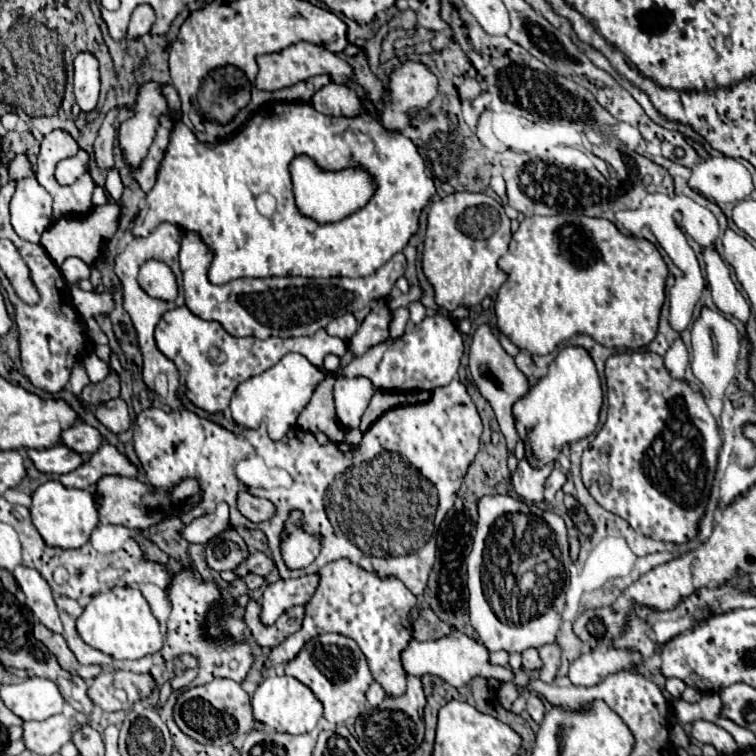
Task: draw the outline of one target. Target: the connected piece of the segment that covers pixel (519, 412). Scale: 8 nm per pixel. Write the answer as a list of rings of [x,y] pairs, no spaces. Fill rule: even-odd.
[[[581,346],[563,348],[551,362],[549,372],[539,380],[539,384],[531,388],[529,394],[513,406],[519,438],[529,440],[531,458],[535,460],[535,466],[541,468],[543,464],[555,462],[565,444],[589,436],[599,422],[601,404],[603,404],[601,382],[589,352]],[[527,420],[537,420],[533,430],[529,432],[525,428]]]

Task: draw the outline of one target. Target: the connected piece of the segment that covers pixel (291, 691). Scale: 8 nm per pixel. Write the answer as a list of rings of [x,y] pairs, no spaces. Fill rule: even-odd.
[[[271,674],[263,680],[263,684],[259,684],[259,688],[253,694],[253,714],[269,730],[289,732],[289,734],[305,734],[305,732],[311,732],[317,726],[319,718],[323,716],[323,704],[311,692],[311,688],[301,684],[299,680],[285,676],[285,674],[283,676]]]

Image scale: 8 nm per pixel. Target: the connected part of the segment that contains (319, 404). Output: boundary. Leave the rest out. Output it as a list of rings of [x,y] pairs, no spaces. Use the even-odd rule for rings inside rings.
[[[329,354],[325,358],[323,368],[327,372],[327,378],[317,386],[309,404],[299,414],[299,426],[313,434],[323,432],[331,442],[343,442],[343,428],[335,420],[335,406],[333,406],[333,380],[335,378],[331,376],[331,372],[339,368],[339,356]]]

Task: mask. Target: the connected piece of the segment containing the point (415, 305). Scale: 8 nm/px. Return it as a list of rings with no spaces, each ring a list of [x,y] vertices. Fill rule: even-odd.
[[[415,301],[408,305],[410,320],[415,324],[420,323],[427,316],[427,309],[419,302]]]

